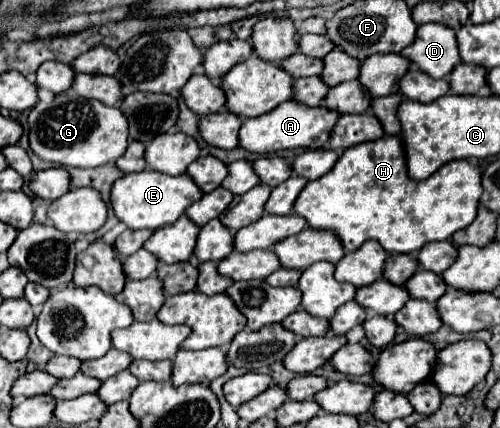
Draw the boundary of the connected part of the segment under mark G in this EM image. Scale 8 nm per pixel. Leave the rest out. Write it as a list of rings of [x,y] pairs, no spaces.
[[[72,91],[56,95],[50,103],[36,103],[28,113],[30,149],[46,163],[60,167],[100,167],[114,163],[128,147],[128,121],[118,107],[106,107],[96,99],[78,97]]]

